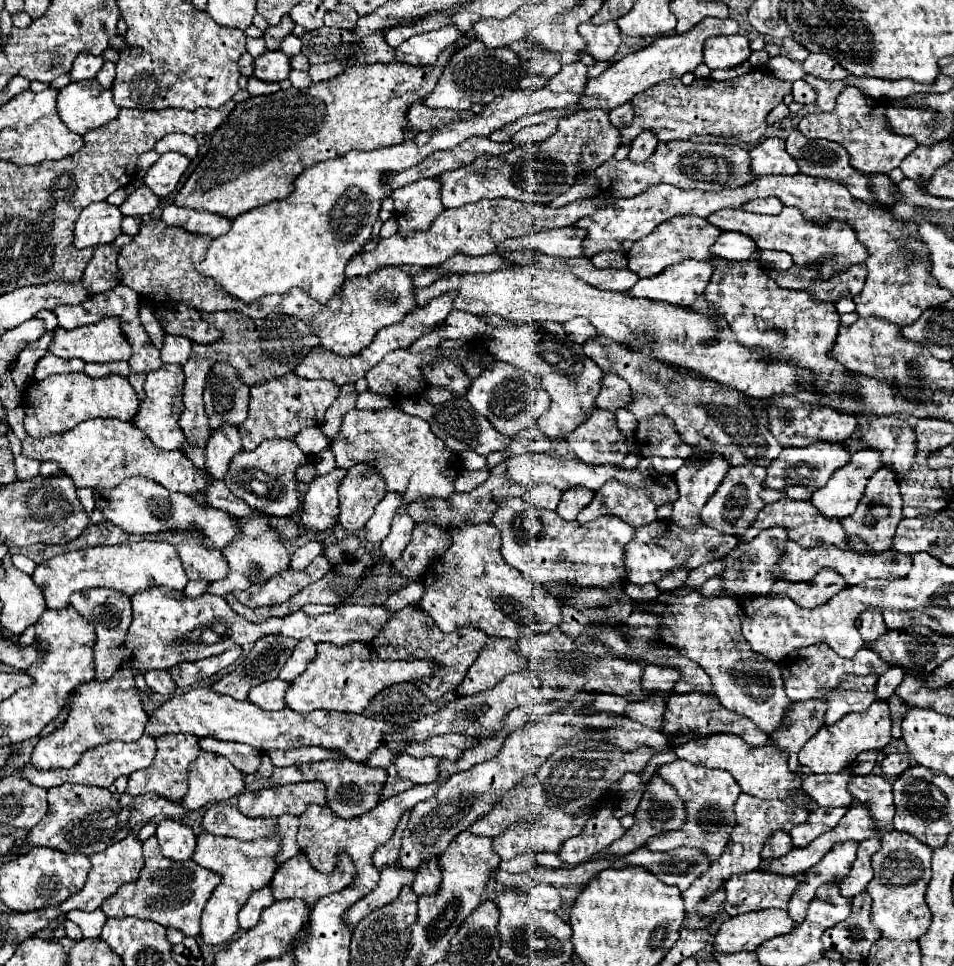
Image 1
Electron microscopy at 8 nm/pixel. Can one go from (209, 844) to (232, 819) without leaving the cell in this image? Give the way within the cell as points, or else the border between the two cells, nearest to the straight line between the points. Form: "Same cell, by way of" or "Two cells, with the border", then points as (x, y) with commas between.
Two cells, with the border (202, 829), (210, 834), (214, 834), (214, 836), (238, 838), (238, 840), (243, 841), (279, 836), (281, 838), (281, 850), (276, 856), (279, 865)

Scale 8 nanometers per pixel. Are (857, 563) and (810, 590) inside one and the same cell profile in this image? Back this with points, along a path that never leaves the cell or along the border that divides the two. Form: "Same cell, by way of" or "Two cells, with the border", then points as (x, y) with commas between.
Two cells, with the border (822, 573), (823, 569), (835, 570), (836, 572), (838, 572), (839, 575), (842, 575), (846, 579), (847, 585)

